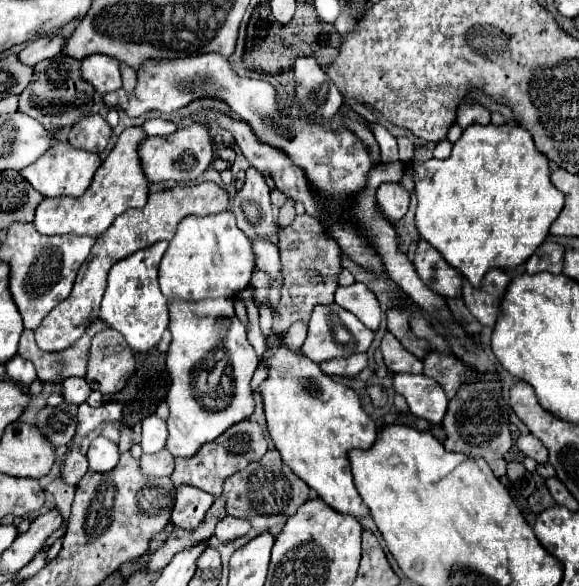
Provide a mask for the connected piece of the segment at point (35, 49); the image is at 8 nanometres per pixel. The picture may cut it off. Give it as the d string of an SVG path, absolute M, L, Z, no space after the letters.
M49 35L49 37L39 37L37 41L29 43L17 57L23 65L35 67L37 63L41 63L45 59L53 59L61 49L63 49L63 39Z

